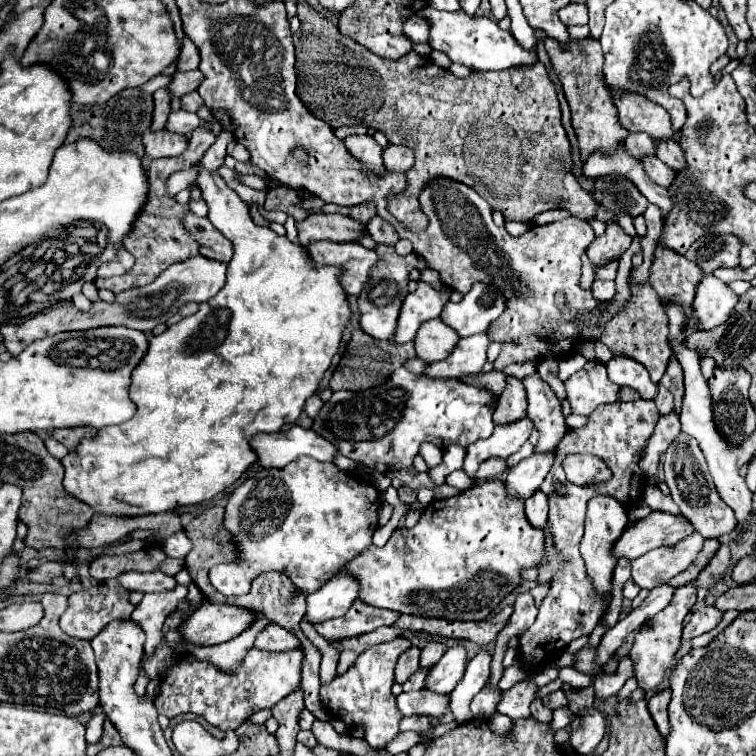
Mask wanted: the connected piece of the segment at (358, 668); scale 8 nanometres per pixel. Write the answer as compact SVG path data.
M402 637L394 639L390 643L374 645L374 647L366 649L342 677L334 677L334 681L330 685L320 689L320 699L326 705L326 709L334 717L342 719L348 727L362 725L366 729L364 739L374 749L386 747L386 743L390 743L400 733L398 723L402 719L402 713L396 707L396 697L392 695L392 685L394 685L396 659L408 647L410 647L410 641L402 639Z

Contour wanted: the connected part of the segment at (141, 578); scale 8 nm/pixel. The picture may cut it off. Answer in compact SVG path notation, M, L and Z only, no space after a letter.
M154 571L154 573L122 573L118 577L118 581L130 589L130 591L170 591L176 587L176 579L170 575L164 575L162 571Z

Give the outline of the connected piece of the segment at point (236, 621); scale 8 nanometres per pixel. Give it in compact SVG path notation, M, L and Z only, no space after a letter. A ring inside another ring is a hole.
M204 601L194 615L180 627L184 639L196 645L218 645L238 637L244 629L248 629L258 615L254 611L246 611L236 605L214 605Z

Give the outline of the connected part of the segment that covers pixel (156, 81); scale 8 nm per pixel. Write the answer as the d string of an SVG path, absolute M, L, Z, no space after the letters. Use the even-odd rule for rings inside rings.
M156 75L156 77L152 77L148 83L144 83L140 89L148 91L148 93L154 93L156 89L160 89L160 87L166 87L166 83L170 83L170 77L164 77L164 75Z

